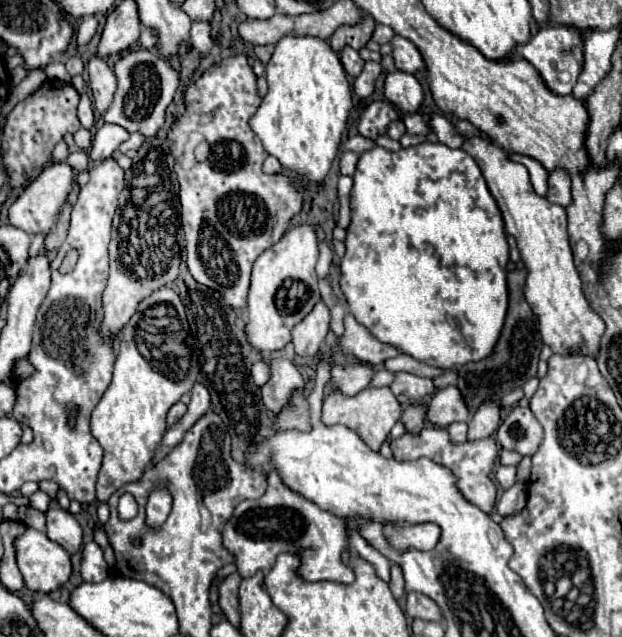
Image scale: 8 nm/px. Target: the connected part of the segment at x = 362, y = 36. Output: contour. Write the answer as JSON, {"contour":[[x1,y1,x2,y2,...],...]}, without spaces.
{"contour":[[368,16,362,24,356,24,356,26,342,26,338,28,332,38,330,38,330,46,340,52,342,48,350,46,354,48,356,52,360,52,368,40,372,38,372,32,374,32,374,20]]}

